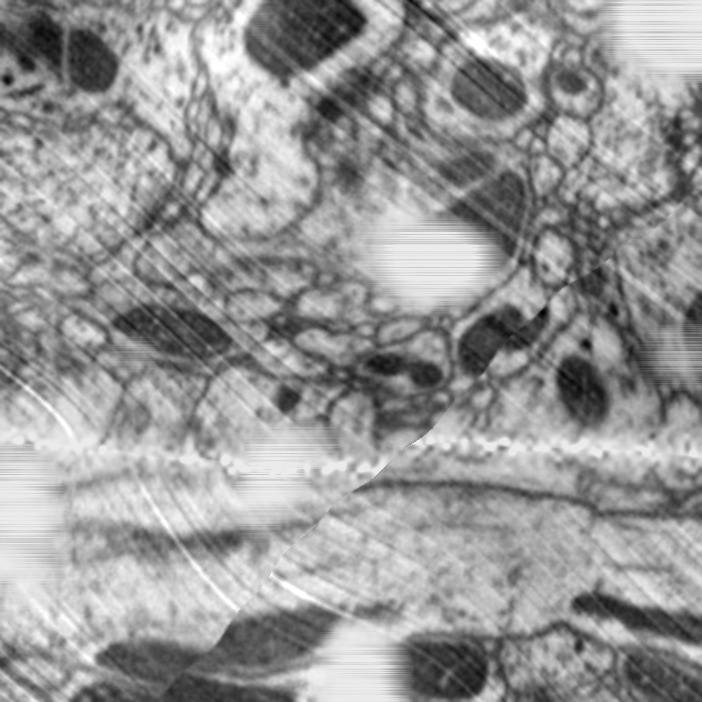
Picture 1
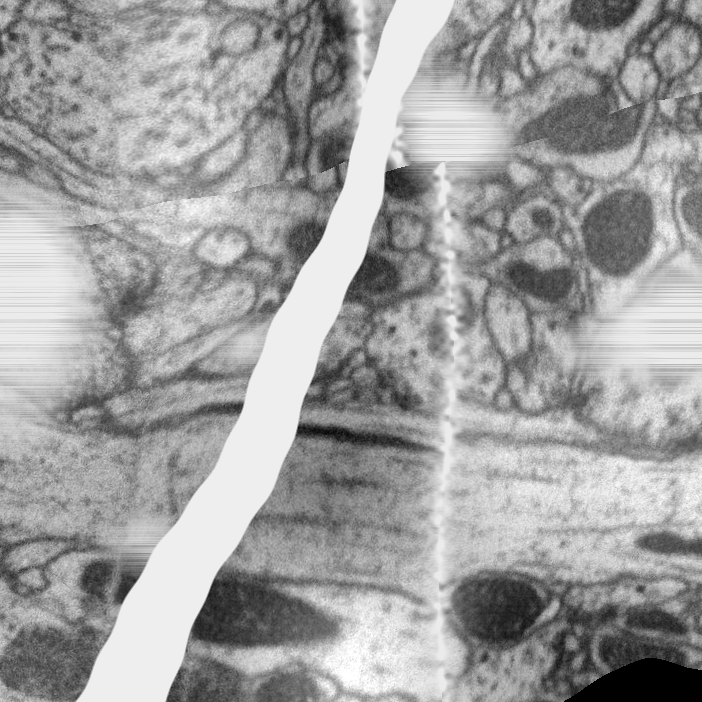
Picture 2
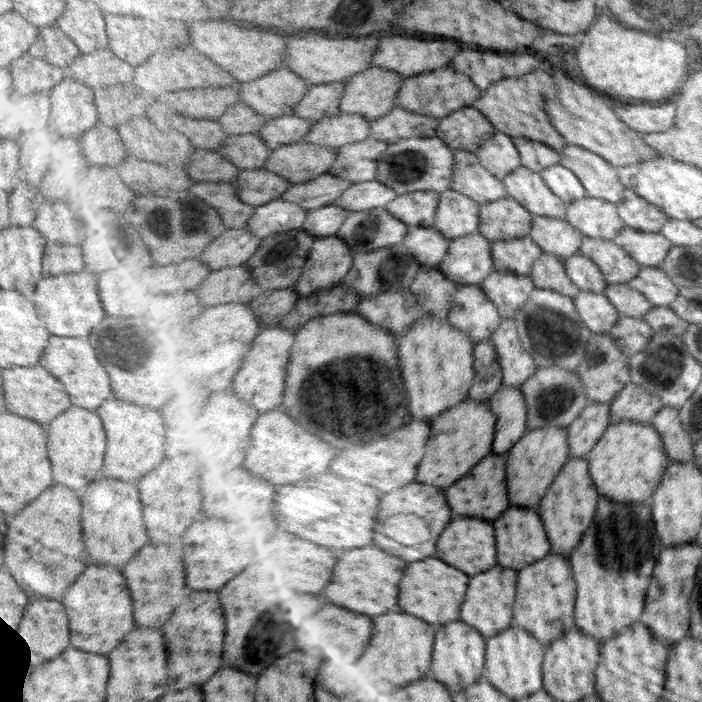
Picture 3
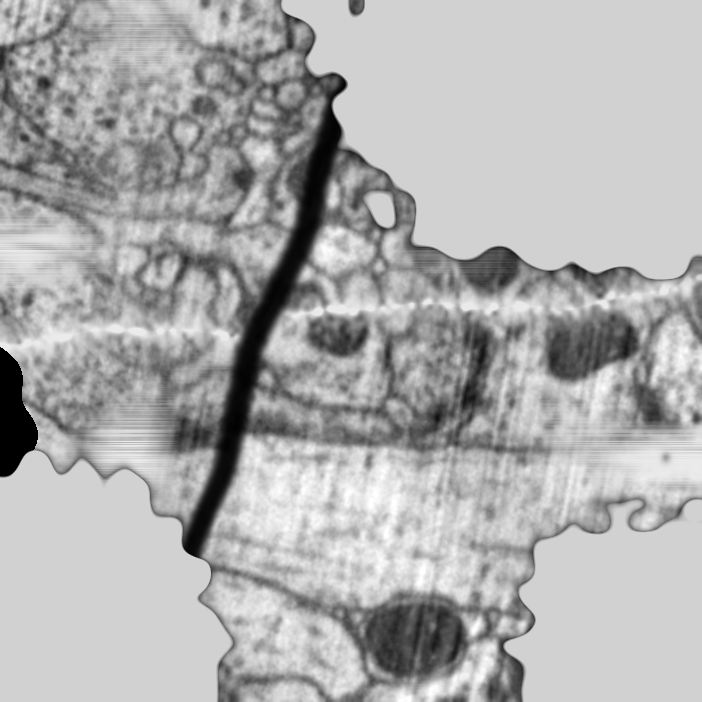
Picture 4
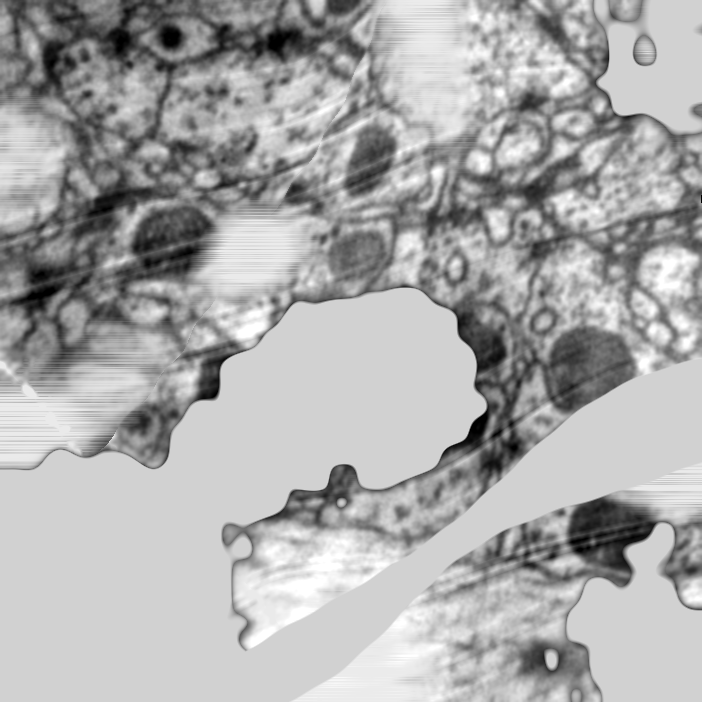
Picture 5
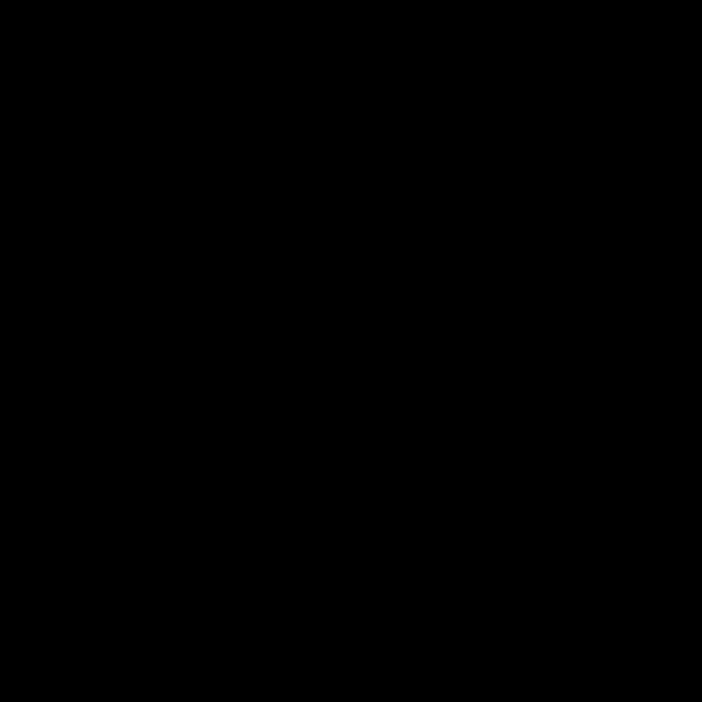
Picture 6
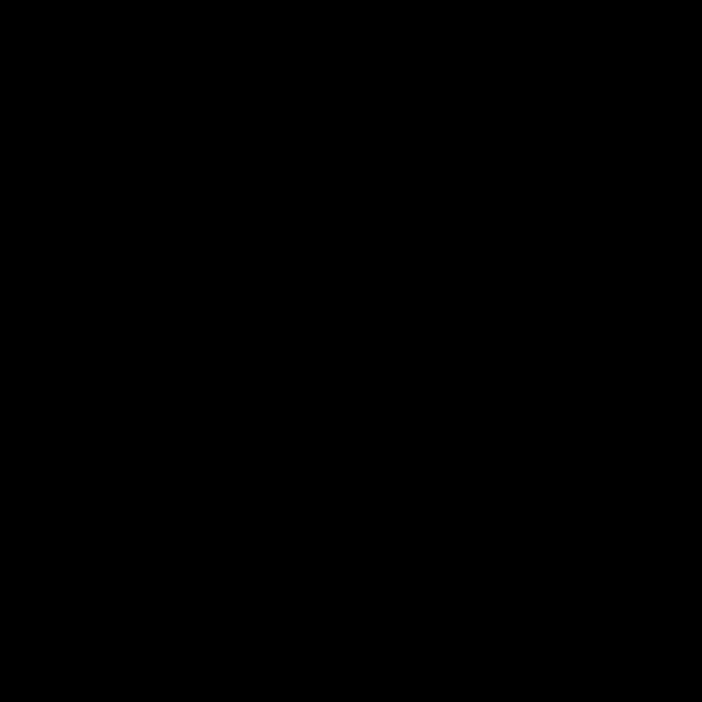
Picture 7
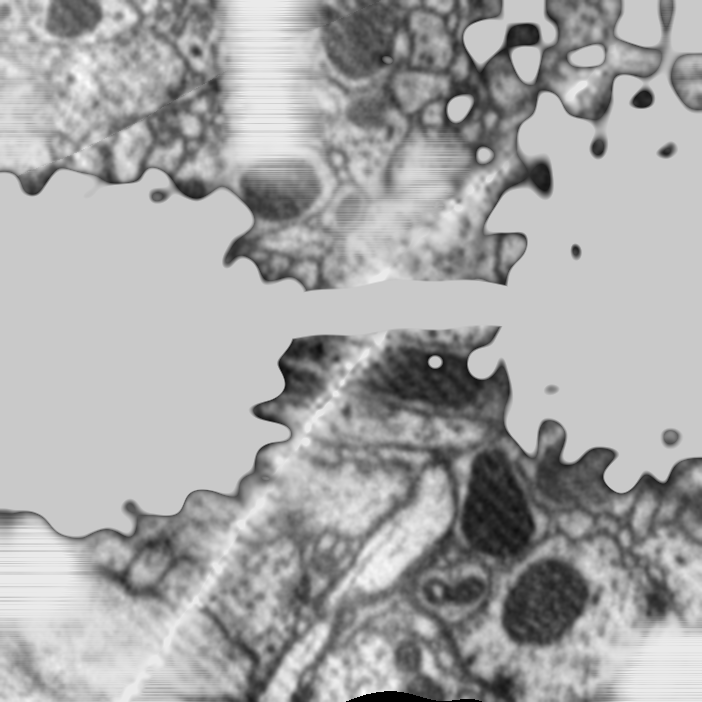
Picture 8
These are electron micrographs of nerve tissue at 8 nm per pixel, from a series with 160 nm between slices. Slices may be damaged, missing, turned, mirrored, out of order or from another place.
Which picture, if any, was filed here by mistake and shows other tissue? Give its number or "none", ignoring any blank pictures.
3

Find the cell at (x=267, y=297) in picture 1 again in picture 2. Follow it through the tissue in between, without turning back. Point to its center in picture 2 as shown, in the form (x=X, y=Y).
(x=406, y=234)

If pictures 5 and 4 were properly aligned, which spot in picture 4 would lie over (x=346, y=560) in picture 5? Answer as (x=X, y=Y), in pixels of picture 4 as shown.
(x=481, y=493)

